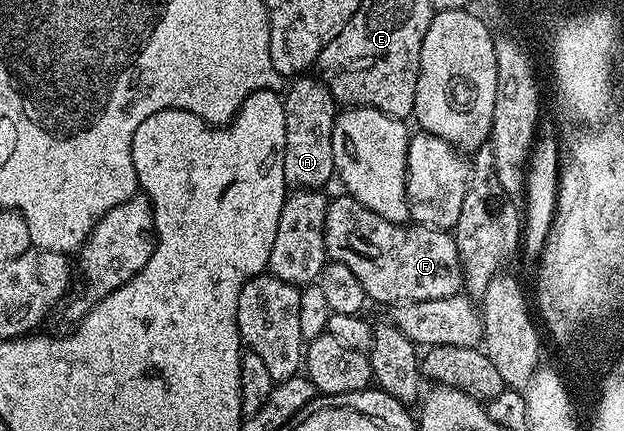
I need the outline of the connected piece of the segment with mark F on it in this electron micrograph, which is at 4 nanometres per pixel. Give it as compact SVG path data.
M345 193L339 199L331 198L326 204L324 221L324 245L326 254L333 262L348 265L356 273L360 285L364 285L367 300L378 303L415 303L416 301L436 301L436 297L452 297L463 290L462 262L456 249L456 241L450 231L436 231L432 227L403 225L384 221L372 209L364 209L360 201Z

